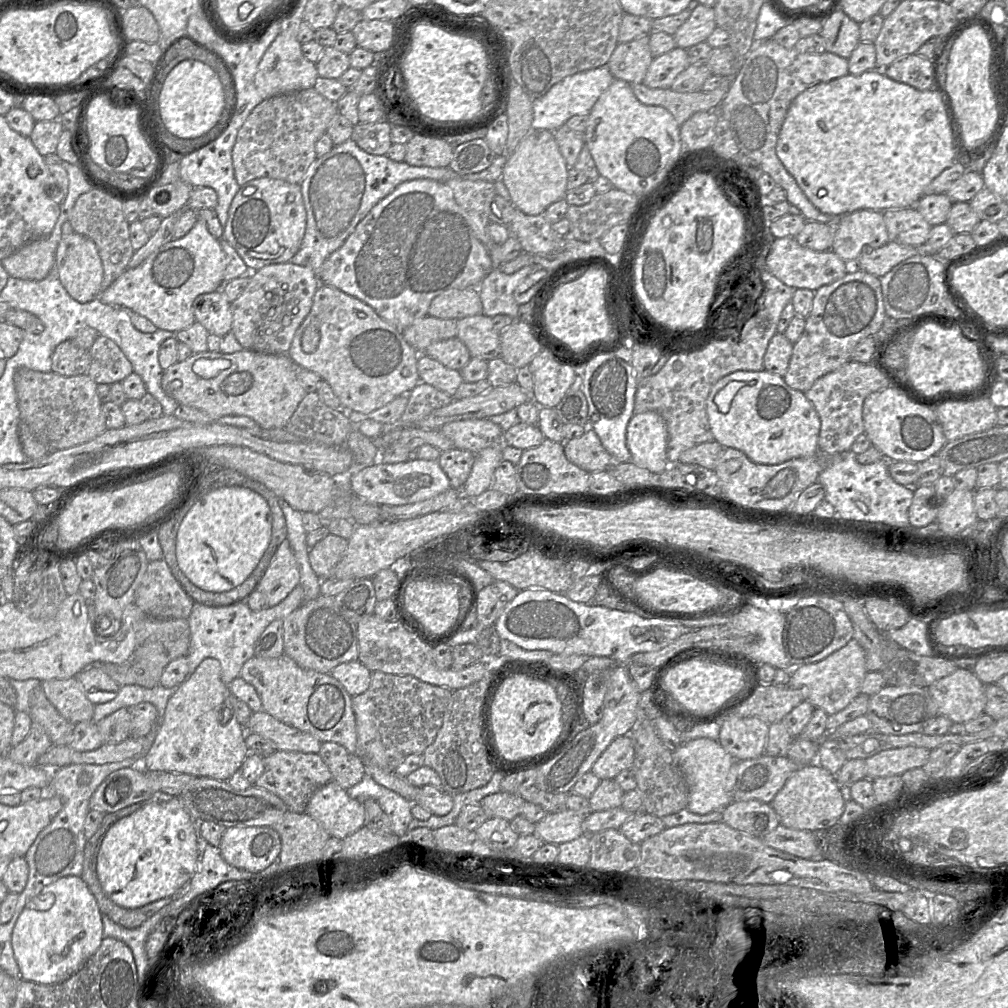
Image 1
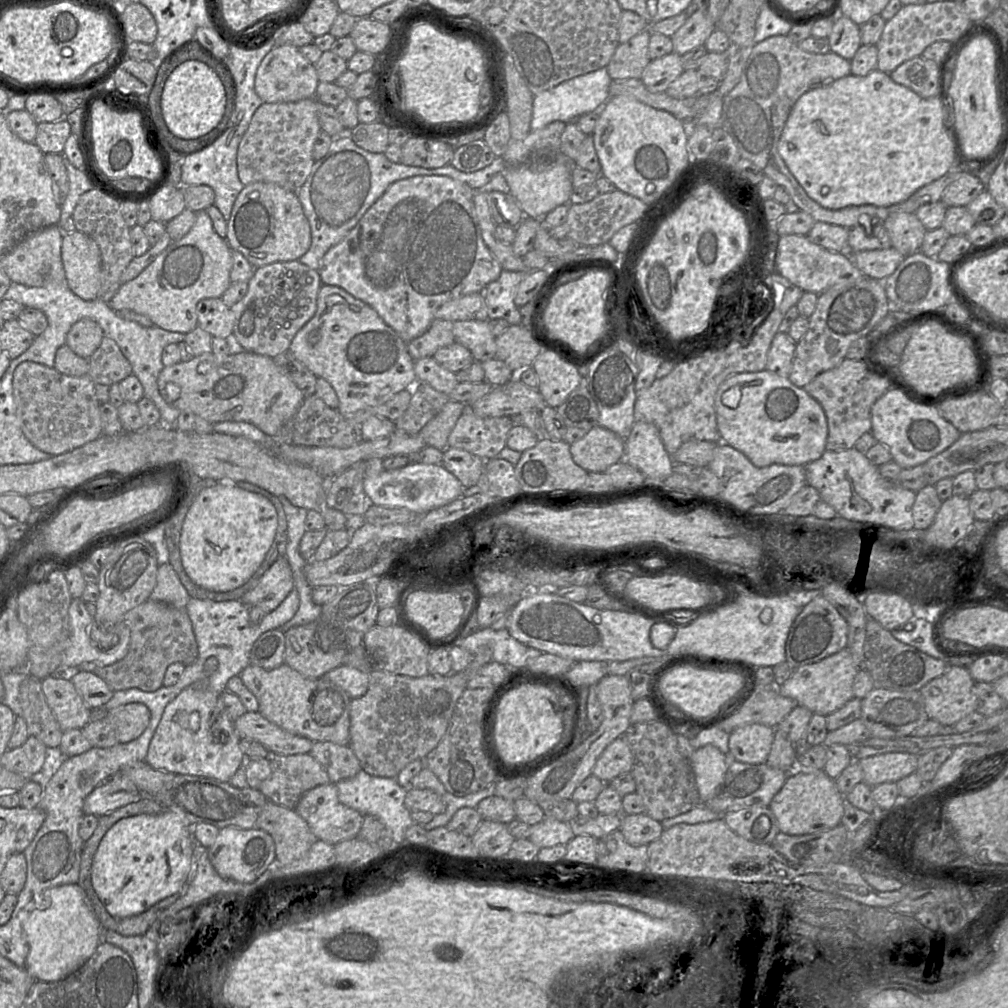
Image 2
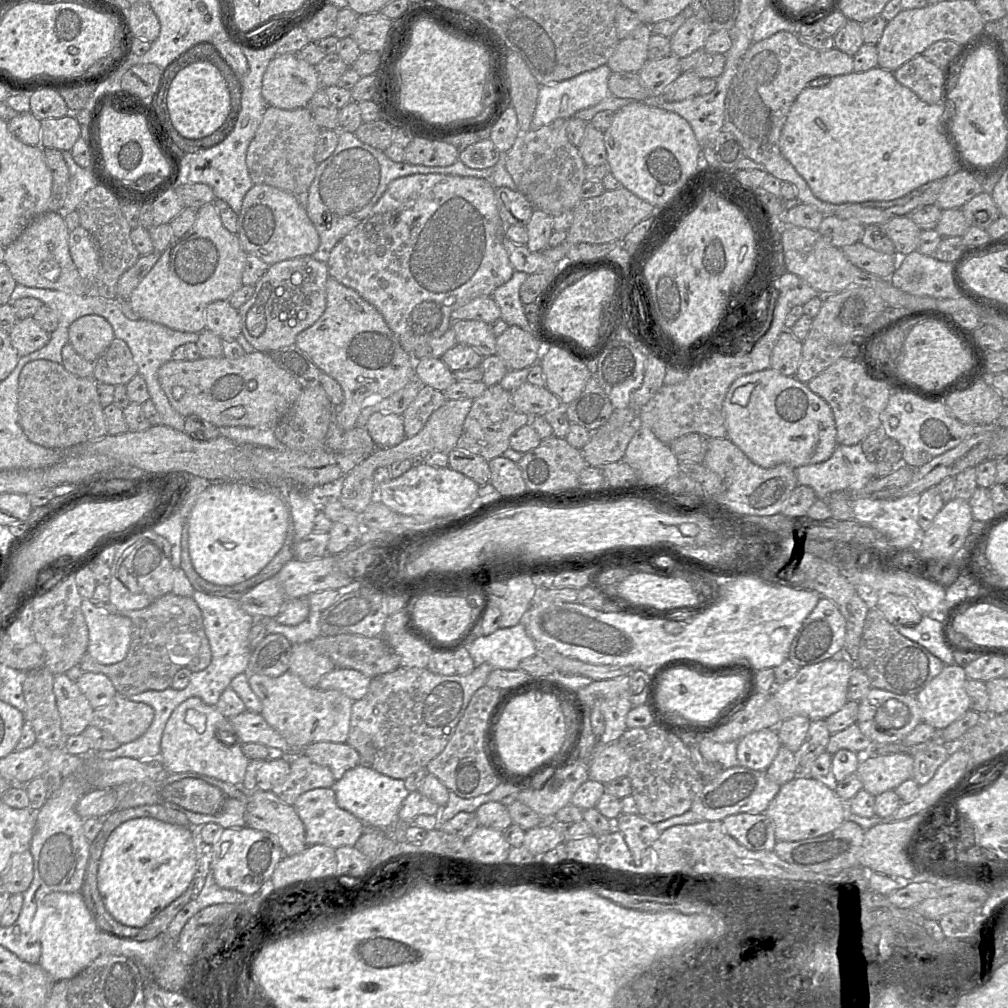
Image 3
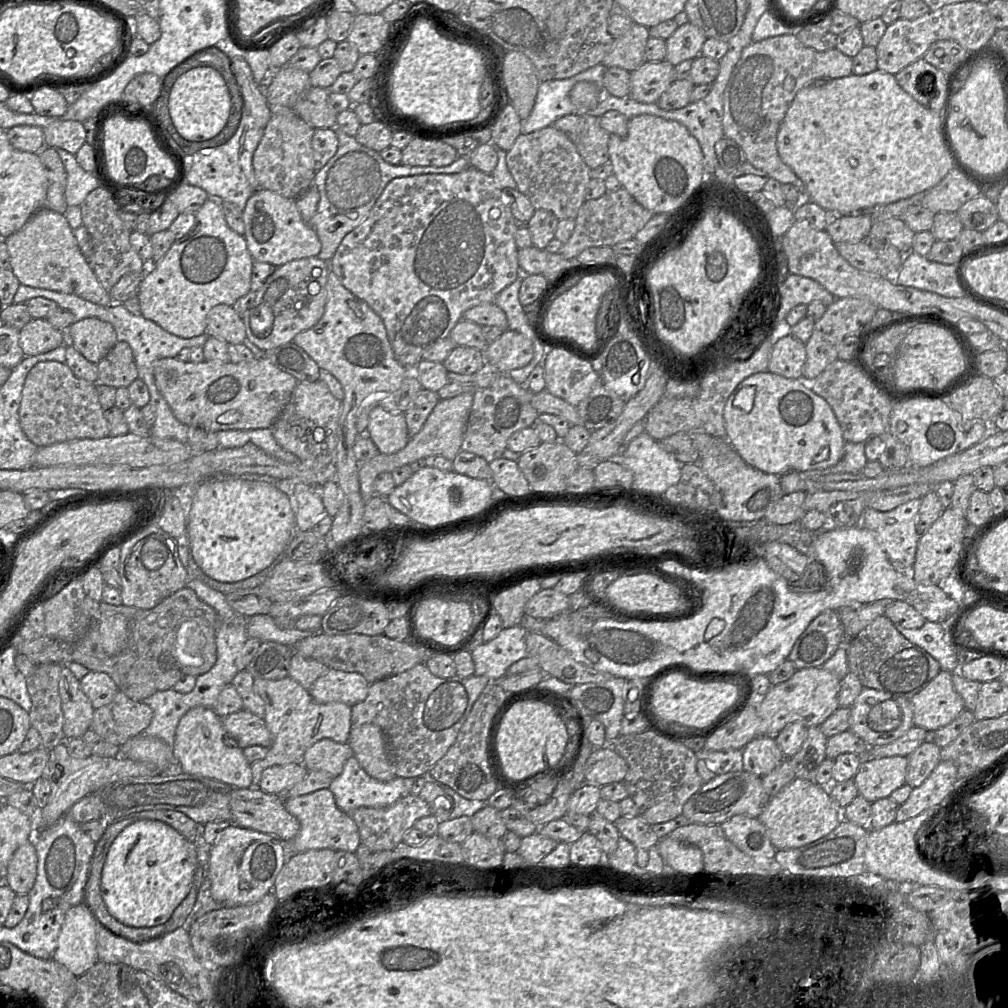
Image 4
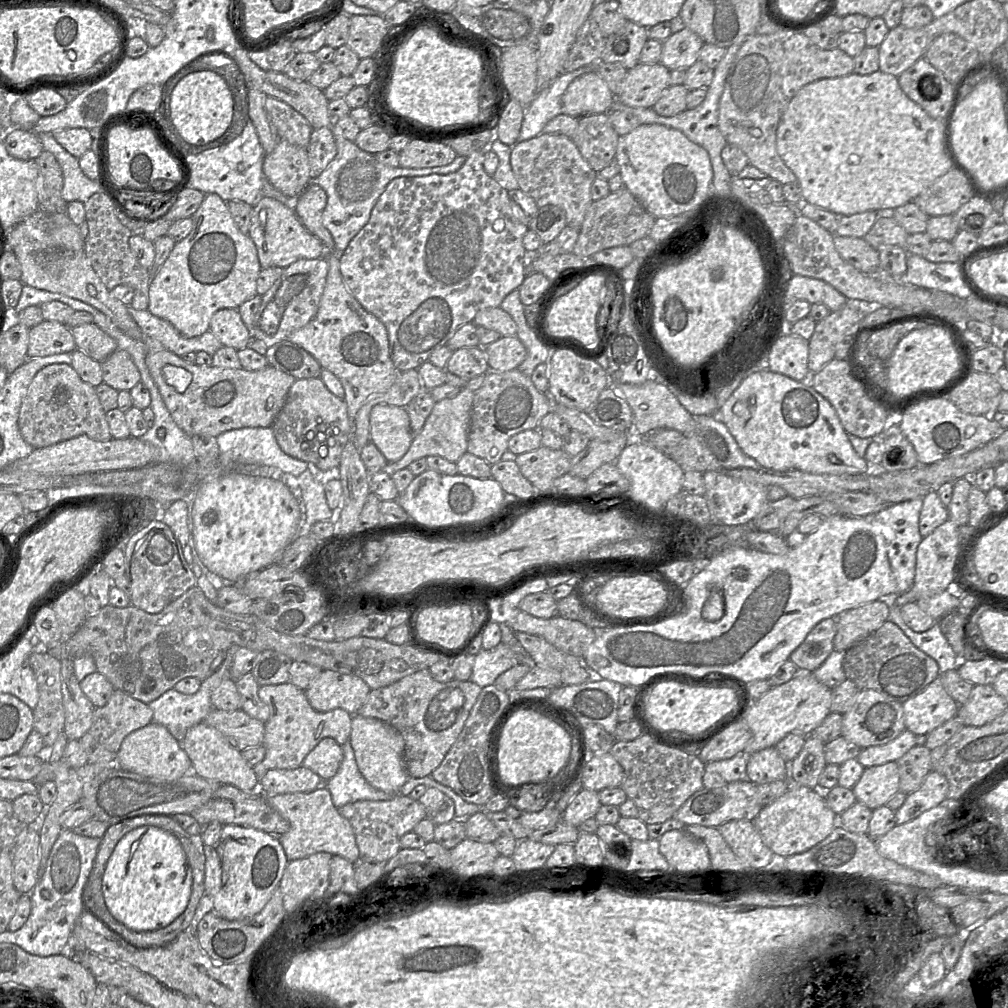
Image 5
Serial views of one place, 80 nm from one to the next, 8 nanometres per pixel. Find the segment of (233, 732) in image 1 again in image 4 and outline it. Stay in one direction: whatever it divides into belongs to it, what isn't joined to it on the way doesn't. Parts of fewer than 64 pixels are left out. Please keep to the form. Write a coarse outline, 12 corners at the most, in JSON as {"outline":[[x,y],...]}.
{"outline":[[214,709],[183,715],[172,746],[184,773],[250,788],[251,764]]}

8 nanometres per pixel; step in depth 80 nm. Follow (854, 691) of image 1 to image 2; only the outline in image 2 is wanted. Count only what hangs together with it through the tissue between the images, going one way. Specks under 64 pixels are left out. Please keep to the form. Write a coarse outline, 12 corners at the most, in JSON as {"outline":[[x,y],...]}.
{"outline":[[845,647],[794,669],[777,689],[827,716],[854,697]]}

